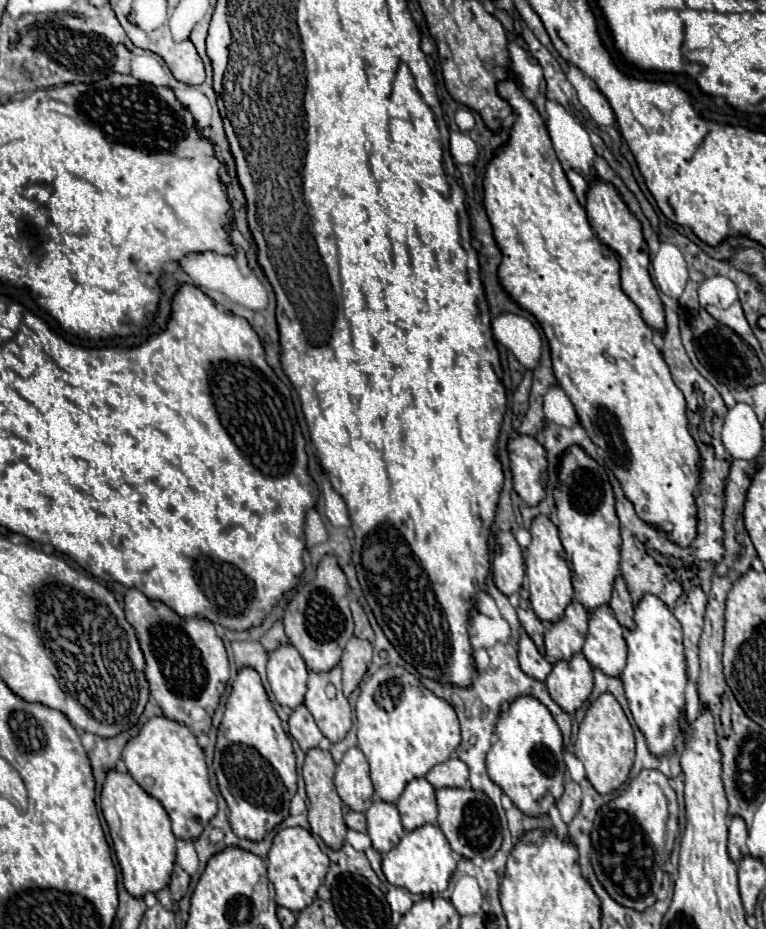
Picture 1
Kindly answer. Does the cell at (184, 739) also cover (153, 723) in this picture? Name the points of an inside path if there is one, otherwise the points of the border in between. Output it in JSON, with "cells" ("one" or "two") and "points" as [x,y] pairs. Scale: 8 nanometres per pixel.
{"cells":"one","points":[[182,734]]}

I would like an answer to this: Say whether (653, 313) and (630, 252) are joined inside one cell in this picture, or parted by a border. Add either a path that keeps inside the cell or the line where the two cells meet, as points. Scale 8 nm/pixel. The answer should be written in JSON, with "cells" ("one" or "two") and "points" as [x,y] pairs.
{"cells":"one","points":[[656,305],[651,294]]}

